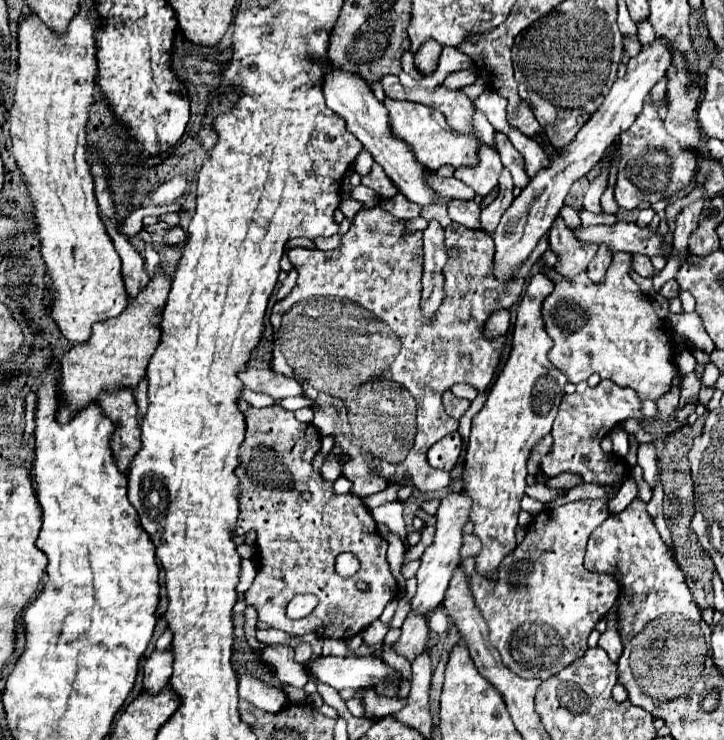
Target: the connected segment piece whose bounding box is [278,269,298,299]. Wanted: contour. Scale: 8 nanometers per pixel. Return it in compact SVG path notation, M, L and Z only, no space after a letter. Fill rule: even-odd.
M292 269L292 271L288 273L288 277L284 279L284 283L280 285L280 289L278 289L278 299L284 299L284 297L294 289L294 285L296 285L296 277L298 277L298 273L296 273L296 269Z

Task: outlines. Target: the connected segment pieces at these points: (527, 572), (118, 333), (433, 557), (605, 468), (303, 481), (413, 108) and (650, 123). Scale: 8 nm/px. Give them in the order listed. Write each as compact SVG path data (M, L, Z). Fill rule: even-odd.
M604 499L572 501L562 507L544 509L528 527L524 541L498 567L498 581L488 581L474 569L474 559L466 559L462 569L470 575L470 589L488 627L490 643L500 651L502 661L520 677L548 679L566 665L582 657L588 649L588 635L596 623L616 605L618 583L610 573L592 573L584 567L584 551L590 533L610 515Z
M156 273L150 277L146 289L134 299L128 301L126 309L104 323L94 325L94 333L88 343L74 345L60 361L60 391L62 391L62 409L58 411L58 421L66 423L74 411L86 407L90 401L96 401L102 391L116 391L120 387L136 389L138 383L146 377L148 359L154 355L160 337L162 309L166 307L166 293L170 293L172 277L166 273Z
M448 493L438 509L436 515L436 535L434 535L434 543L426 549L426 553L422 555L422 565L416 573L418 579L418 589L416 595L410 601L410 609L418 615L428 617L428 613L432 613L444 599L446 587L450 583L452 571L460 561L460 547L462 547L462 525L468 521L470 515L470 499L464 493Z
M600 381L596 387L588 387L582 395L564 395L558 407L558 415L552 427L552 449L542 457L540 469L546 477L556 477L560 473L578 473L584 483L608 485L614 491L620 489L624 479L630 475L630 467L624 459L608 455L600 449L600 441L622 421L626 419L642 419L642 401L632 389L618 387L612 381Z
M240 401L238 405L246 417L248 429L246 429L246 439L240 447L242 465L236 469L236 475L242 485L236 533L244 535L250 529L258 531L256 543L260 547L260 559L258 559L260 569L252 587L244 595L246 603L258 609L258 619L264 621L268 627L282 629L292 637L316 633L318 637L326 637L326 639L350 639L362 633L372 621L376 621L382 615L384 607L394 599L398 591L398 583L390 573L390 565L386 561L388 543L384 541L384 537L380 537L380 533L376 533L378 527L374 525L370 509L364 505L364 501L358 495L346 493L342 497L336 497L332 483L324 481L320 471L314 471L312 461L322 447L320 433L318 429L314 429L314 425L296 421L294 413L286 411L280 405L266 407L266 409L256 409L246 401ZM302 493L310 493L310 499L304 499ZM346 551L360 559L360 575L348 579L340 577L334 571L336 557ZM360 579L368 583L368 591L358 591L354 587L354 583ZM300 593L318 595L320 601L316 609L298 621L286 619L288 601Z
M388 97L384 101L384 105L390 111L392 133L396 137L400 137L402 141L410 143L418 161L424 163L430 171L438 171L442 165L450 165L454 169L478 165L478 141L476 141L476 137L474 135L462 135L462 133L450 129L450 125L442 117L442 113L438 113L432 107L426 107L422 103L394 101Z
M646 103L634 125L620 135L620 153L622 157L614 195L622 209L636 209L642 201L654 203L674 197L678 191L686 189L694 177L694 155L686 149L680 149L678 141L666 133L654 103Z

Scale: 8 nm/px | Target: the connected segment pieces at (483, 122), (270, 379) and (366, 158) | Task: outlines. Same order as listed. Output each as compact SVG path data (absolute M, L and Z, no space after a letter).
M474 111L474 135L476 135L482 143L494 147L494 133L496 133L496 131L494 131L494 127L490 125L490 121L486 119L486 115L480 113L480 111Z
M246 369L240 373L240 381L254 391L268 393L270 397L302 395L302 385L298 385L294 377L282 377L272 369Z
M364 149L364 151L358 153L358 157L354 159L354 169L356 169L356 173L358 173L360 177L364 177L366 173L370 173L372 163L374 163L374 159L372 159L370 153L366 153L366 149Z

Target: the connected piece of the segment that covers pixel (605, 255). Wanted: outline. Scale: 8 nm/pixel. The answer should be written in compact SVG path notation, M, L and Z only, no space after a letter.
M600 245L600 247L598 247L598 253L594 255L594 259L590 261L590 265L588 265L588 269L586 269L588 277L590 277L592 281L596 281L596 283L604 281L604 273L606 273L610 261L612 261L610 249L606 249L606 245Z

